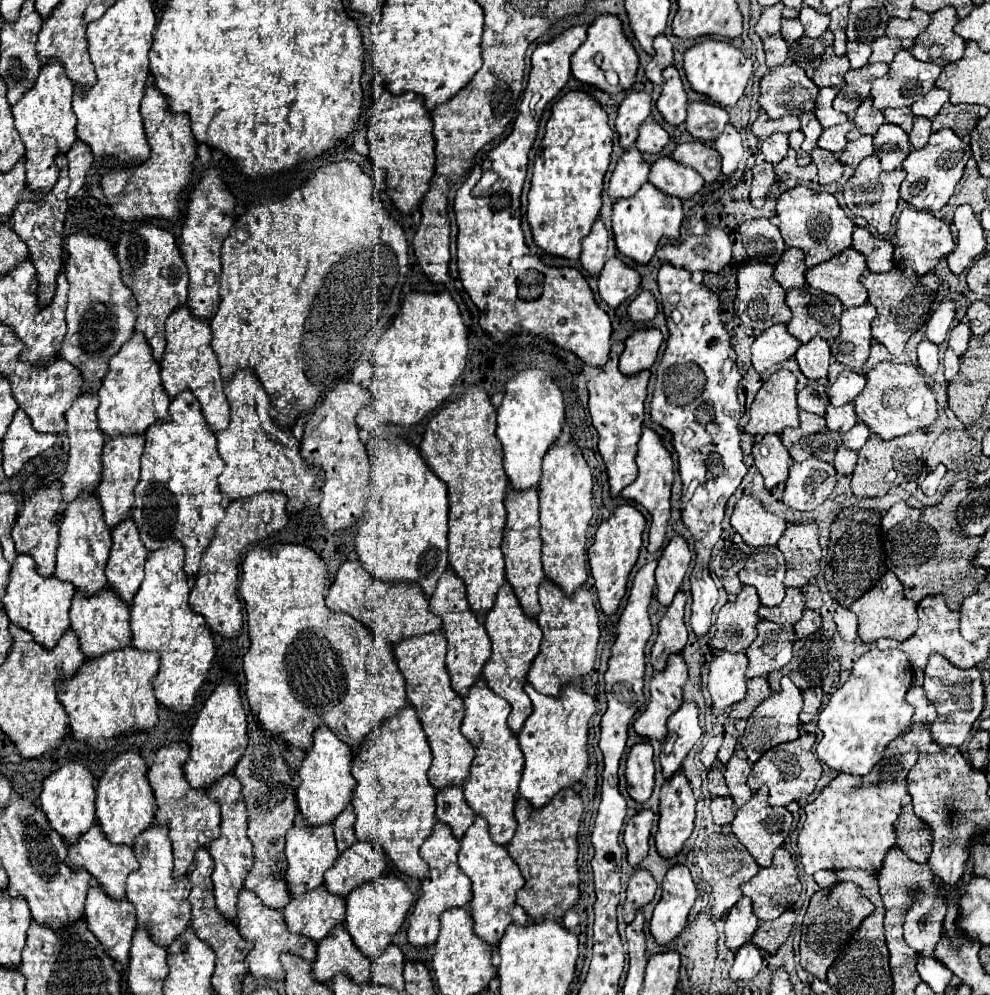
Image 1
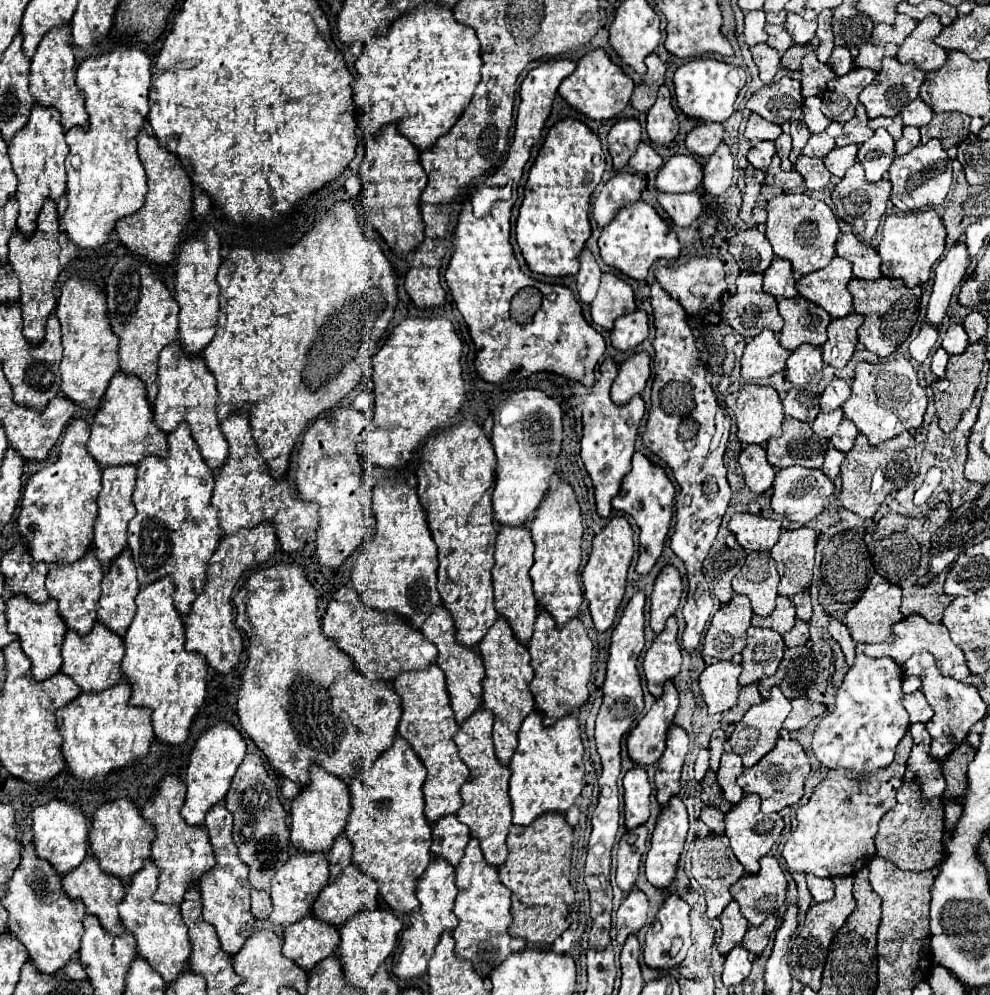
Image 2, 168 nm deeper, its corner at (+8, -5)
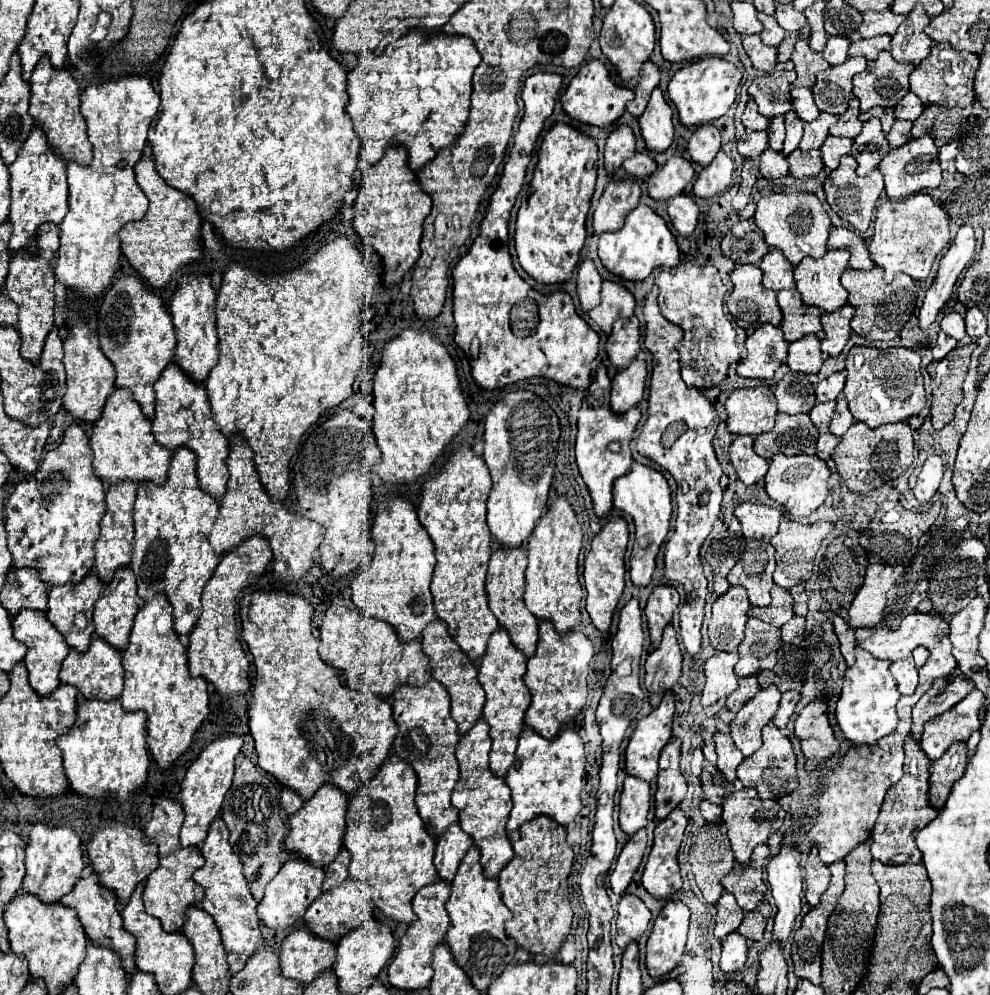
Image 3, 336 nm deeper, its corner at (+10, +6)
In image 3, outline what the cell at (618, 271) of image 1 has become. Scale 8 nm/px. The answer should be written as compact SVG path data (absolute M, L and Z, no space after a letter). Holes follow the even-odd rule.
M603 282L601 304L589 312L591 320L601 328L603 334L611 334L611 326L617 318L629 318L635 310L635 298L617 282Z

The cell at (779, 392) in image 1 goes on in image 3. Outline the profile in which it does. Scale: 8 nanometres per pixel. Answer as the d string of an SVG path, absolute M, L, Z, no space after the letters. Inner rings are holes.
M769 386L739 388L729 394L727 408L727 430L733 434L759 436L769 432L775 424L777 402Z

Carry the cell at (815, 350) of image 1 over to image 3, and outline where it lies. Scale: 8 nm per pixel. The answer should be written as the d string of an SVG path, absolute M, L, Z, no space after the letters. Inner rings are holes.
M805 336L789 344L789 358L787 364L793 372L817 374L821 368L821 348L817 336Z

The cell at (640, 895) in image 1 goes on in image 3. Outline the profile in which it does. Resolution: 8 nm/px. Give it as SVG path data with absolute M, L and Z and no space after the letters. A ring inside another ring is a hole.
M623 894L617 908L617 944L621 950L633 940L639 940L649 928L651 912L633 894Z

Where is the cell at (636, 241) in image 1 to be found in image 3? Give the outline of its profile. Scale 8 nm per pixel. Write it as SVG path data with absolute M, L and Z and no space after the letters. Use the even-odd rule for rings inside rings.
M639 204L625 220L623 228L617 232L601 234L599 238L599 258L601 264L615 276L623 280L645 280L659 266L677 266L681 262L681 254L673 234L669 232L665 220L657 216L649 206Z

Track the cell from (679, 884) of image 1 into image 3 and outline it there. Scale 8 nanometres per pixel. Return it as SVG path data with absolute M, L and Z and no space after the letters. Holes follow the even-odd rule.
M667 902L647 942L647 970L653 978L669 974L685 952L689 908L683 902Z

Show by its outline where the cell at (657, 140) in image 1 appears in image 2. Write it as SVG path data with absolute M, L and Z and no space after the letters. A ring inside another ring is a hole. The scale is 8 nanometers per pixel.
M643 143L637 145L633 157L629 159L629 165L635 169L635 171L641 171L641 173L649 173L649 171L655 171L663 165L663 159L661 155L649 145L649 143Z

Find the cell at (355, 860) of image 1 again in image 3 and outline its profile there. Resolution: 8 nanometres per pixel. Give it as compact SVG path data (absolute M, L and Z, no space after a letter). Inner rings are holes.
M347 880L335 888L331 888L329 892L321 894L307 910L305 914L305 924L309 926L309 930L329 942L339 942L347 932L351 932L353 928L373 920L373 904L369 898L369 890L367 886L363 886L363 882L359 880Z

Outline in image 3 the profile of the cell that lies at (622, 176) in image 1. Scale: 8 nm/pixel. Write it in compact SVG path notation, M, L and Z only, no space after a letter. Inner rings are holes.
M613 180L605 188L595 212L593 228L597 234L619 230L627 214L639 204L639 184L633 180Z

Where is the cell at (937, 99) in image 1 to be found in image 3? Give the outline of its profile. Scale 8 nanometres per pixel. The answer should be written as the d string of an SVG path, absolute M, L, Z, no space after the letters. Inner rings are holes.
M909 92L897 106L895 106L895 118L897 120L911 120L915 122L923 112L923 102L913 94Z

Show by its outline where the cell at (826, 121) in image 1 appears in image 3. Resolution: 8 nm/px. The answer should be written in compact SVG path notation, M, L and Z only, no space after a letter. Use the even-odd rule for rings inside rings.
M791 88L791 110L803 122L811 122L819 116L819 110L815 106L815 100L809 88Z

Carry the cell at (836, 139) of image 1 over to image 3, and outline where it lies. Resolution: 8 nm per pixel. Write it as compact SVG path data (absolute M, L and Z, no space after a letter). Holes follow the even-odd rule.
M819 114L819 118L815 118L813 122L807 122L803 126L805 132L803 132L803 140L801 140L799 148L803 152L813 150L813 148L821 148L825 138L827 138L827 134L829 134L827 132L829 126L833 126L835 122L837 122L837 116L833 116L833 114Z

